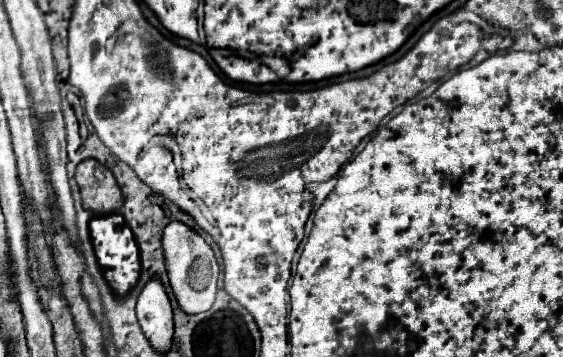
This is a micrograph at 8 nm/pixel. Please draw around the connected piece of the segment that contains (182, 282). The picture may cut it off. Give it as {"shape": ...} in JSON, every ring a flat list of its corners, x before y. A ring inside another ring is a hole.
{"shape":[[171,222,163,232,161,244,163,244,163,256,165,256,169,284,177,298,179,308,185,314,207,312,215,302,217,276,219,276,219,266,217,266,215,254,209,248,209,244,197,232,187,228,183,222]]}

